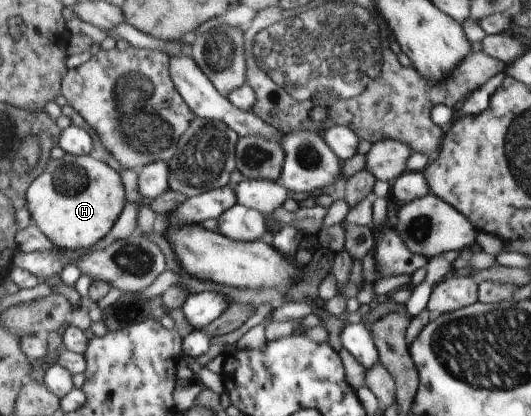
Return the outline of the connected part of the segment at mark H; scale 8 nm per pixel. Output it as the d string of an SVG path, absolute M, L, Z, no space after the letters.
M66 154L52 159L26 193L39 229L62 249L89 250L112 231L127 203L121 175L93 157Z

